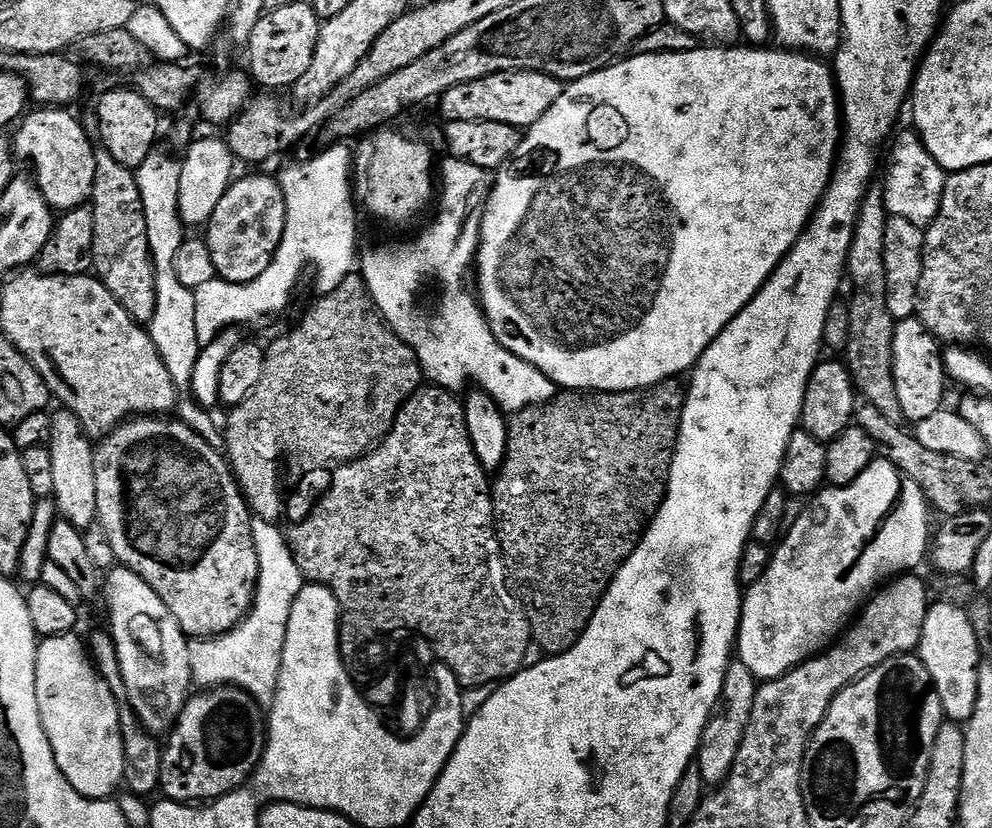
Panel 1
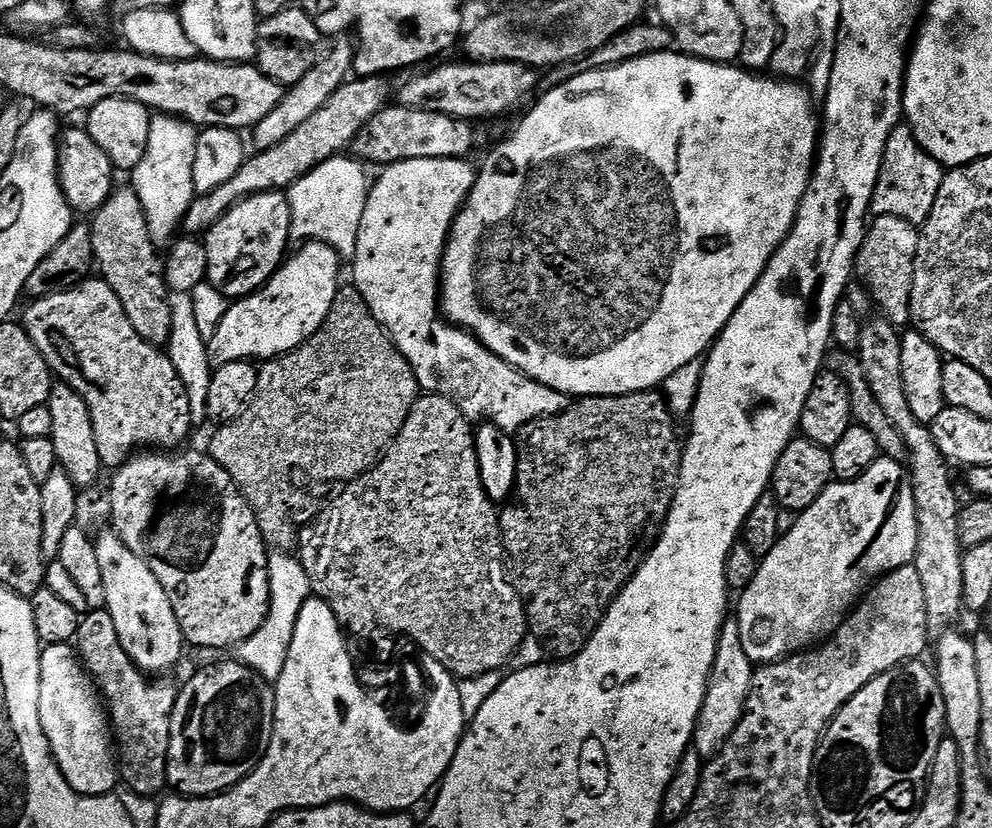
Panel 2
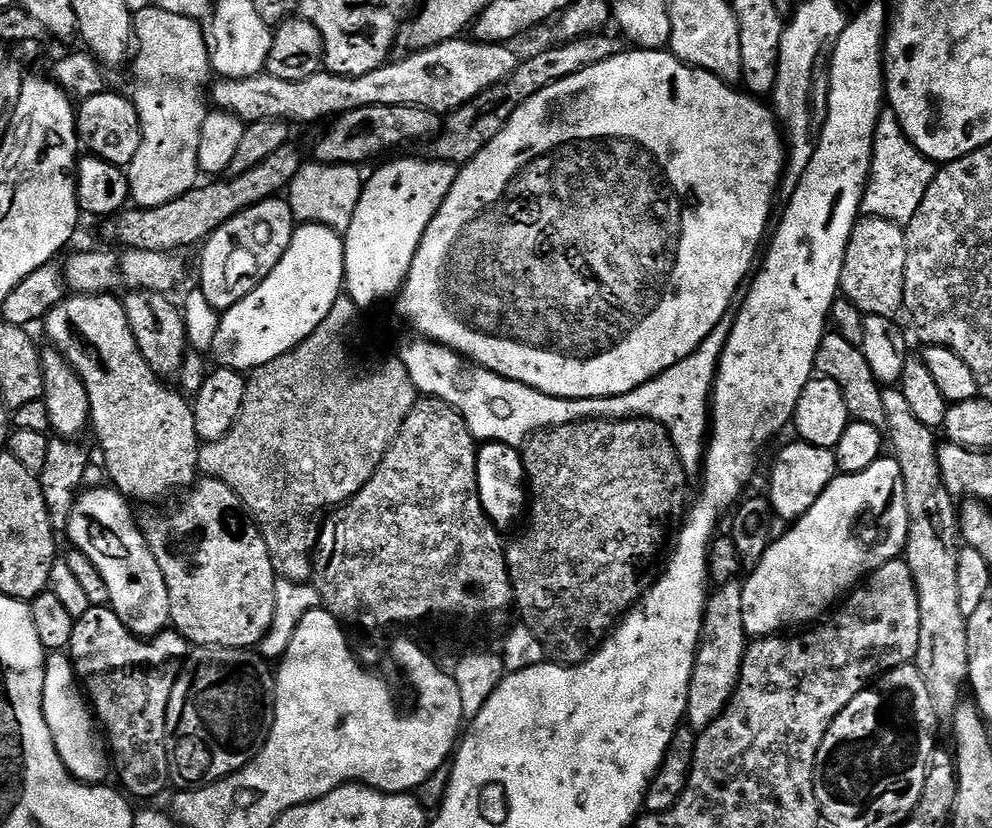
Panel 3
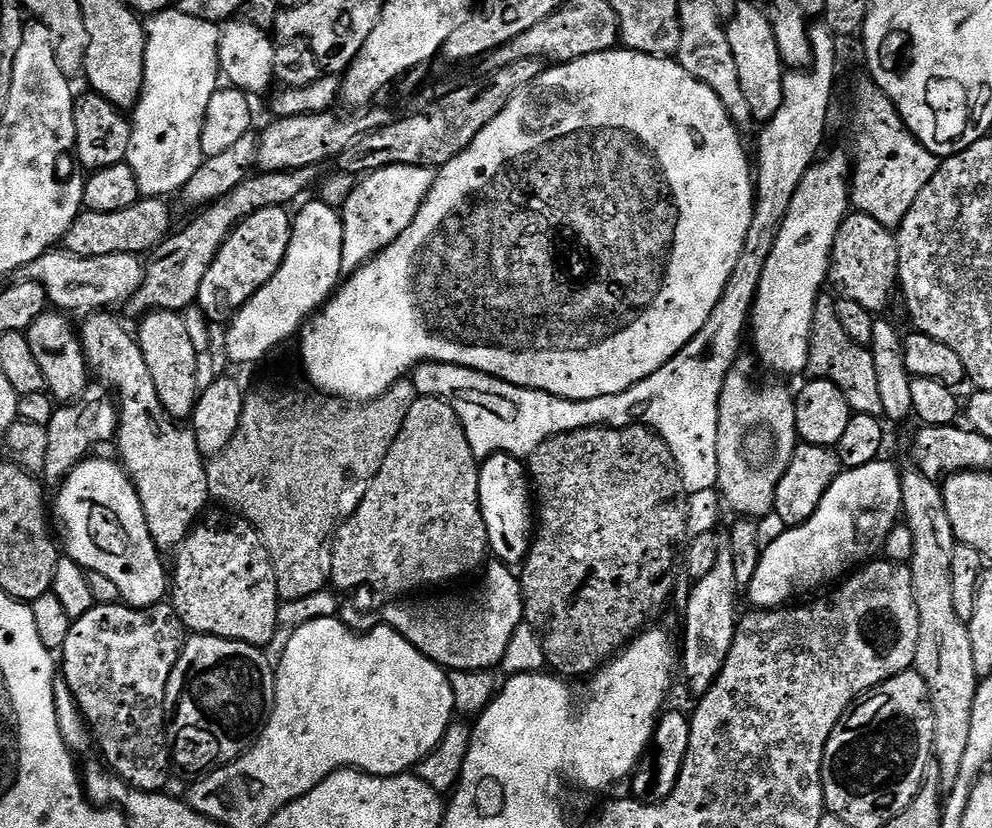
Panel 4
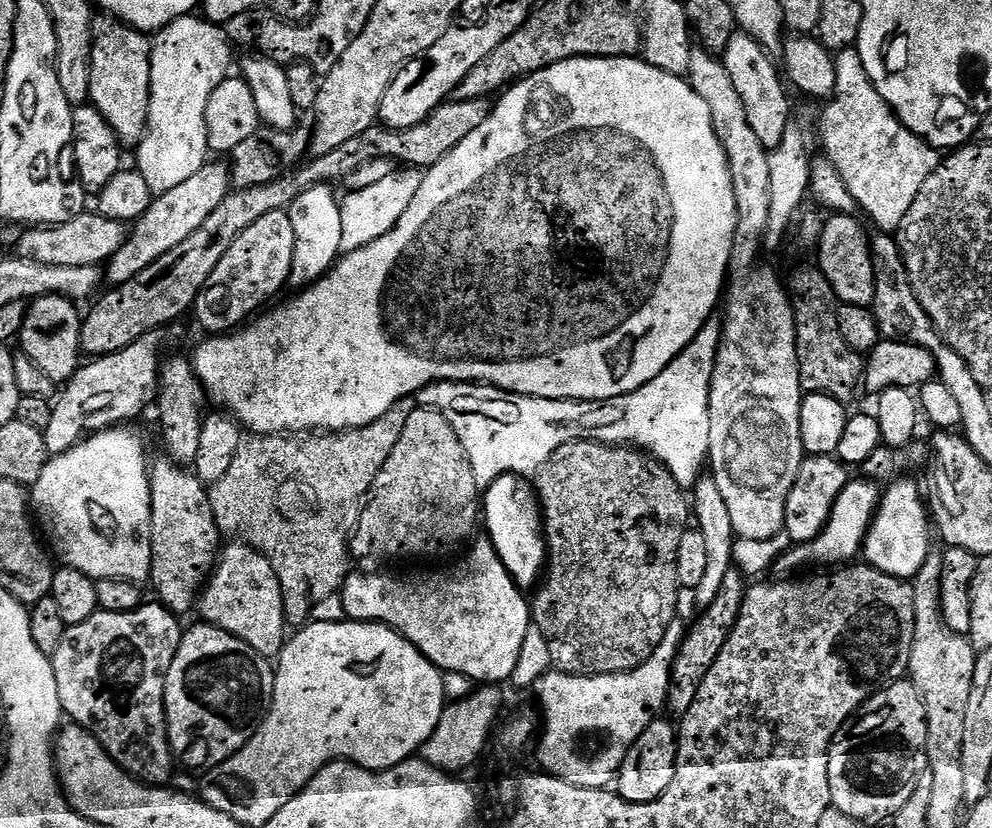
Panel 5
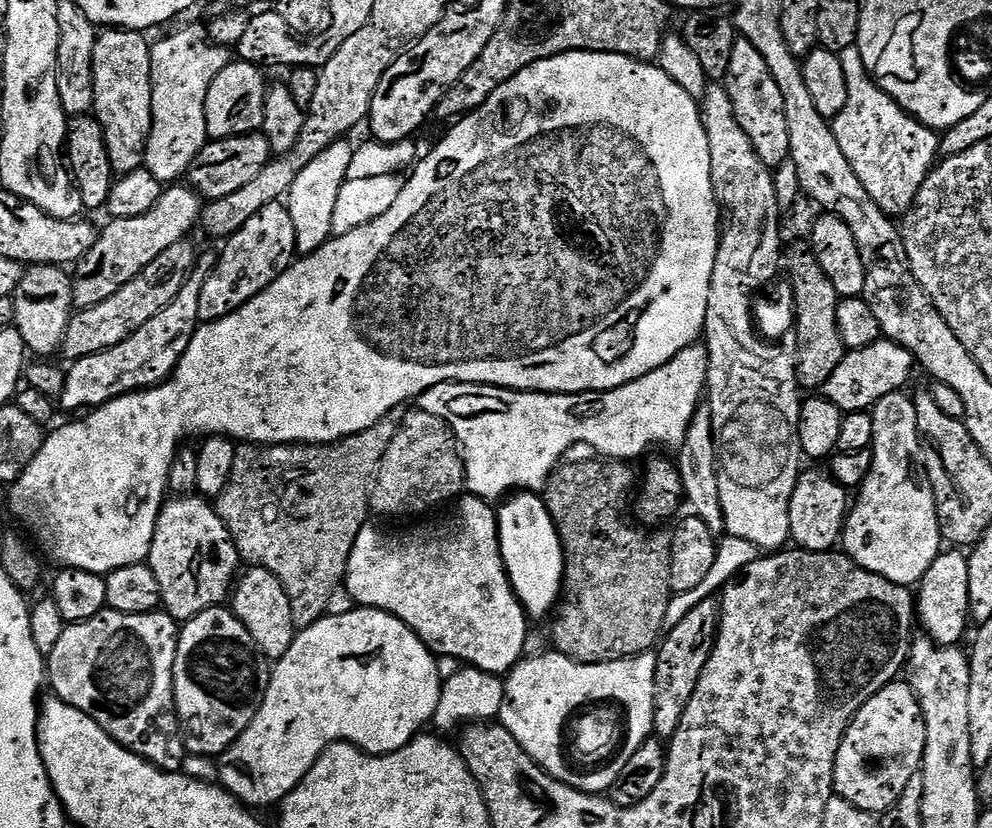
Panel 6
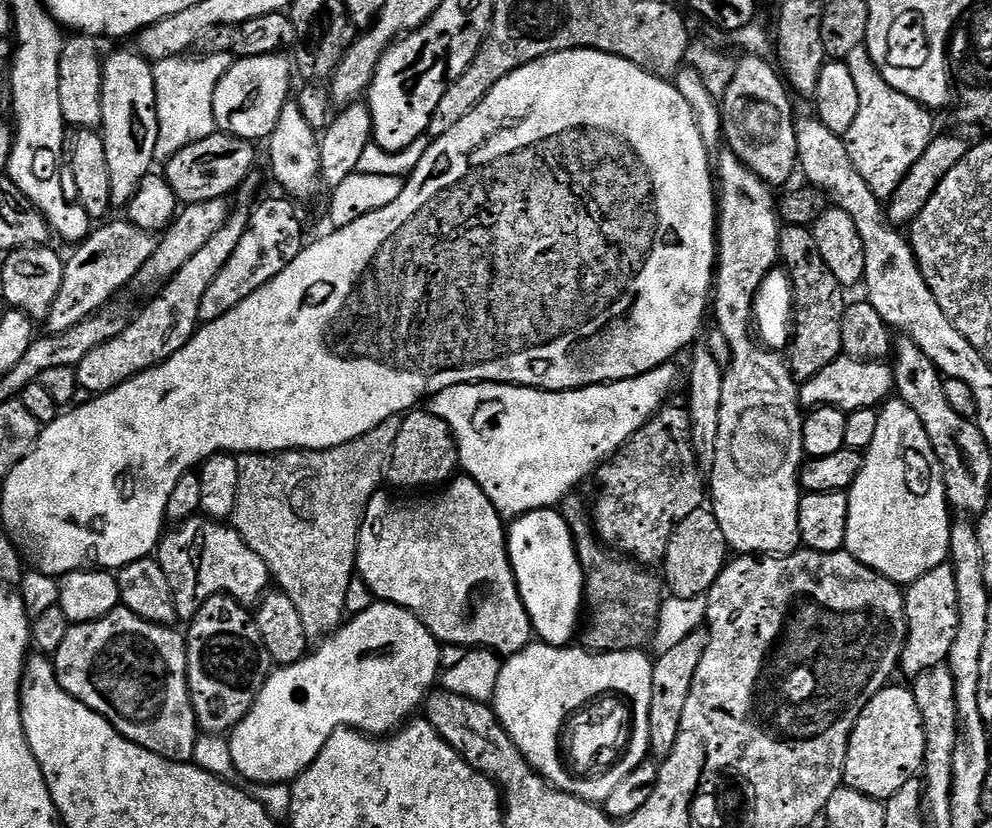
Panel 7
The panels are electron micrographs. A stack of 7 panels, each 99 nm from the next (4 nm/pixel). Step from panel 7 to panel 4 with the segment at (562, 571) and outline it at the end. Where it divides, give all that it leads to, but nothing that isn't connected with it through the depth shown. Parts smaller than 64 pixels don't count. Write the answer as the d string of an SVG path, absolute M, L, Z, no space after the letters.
M496 452L480 464L480 509L488 527L488 547L491 555L501 564L523 565L534 535L534 492L530 487L523 459L510 456L506 452Z

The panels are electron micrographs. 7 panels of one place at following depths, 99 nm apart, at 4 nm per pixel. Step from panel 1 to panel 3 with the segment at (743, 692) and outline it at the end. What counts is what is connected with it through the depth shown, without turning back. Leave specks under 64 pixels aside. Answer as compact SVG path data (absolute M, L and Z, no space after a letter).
M739 583L721 584L708 597L704 611L704 629L696 651L694 670L690 678L690 694L686 706L686 724L699 734L724 713L740 681L744 652L750 638L742 626L742 587Z

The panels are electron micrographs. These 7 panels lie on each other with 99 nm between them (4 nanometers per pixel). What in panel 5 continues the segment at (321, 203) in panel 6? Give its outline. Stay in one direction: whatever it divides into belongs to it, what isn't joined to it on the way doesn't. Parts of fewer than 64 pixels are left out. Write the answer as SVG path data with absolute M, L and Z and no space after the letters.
M327 183L308 188L291 206L290 215L294 222L294 262L292 263L293 285L310 285L320 280L334 267L342 253L341 201L331 192Z

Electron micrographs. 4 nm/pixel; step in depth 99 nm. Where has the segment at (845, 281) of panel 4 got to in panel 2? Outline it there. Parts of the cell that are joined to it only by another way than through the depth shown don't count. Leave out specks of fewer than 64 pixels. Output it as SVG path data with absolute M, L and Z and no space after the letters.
M893 216L875 217L867 225L864 241L856 253L854 272L868 287L874 303L880 307L879 315L889 324L907 325L910 320L910 298L914 286L914 258L920 237L917 225Z

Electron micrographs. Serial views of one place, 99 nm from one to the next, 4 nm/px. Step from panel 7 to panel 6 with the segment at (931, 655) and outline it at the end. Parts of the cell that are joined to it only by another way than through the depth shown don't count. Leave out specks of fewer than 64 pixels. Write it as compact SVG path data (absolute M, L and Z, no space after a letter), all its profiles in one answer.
M944 550L934 559L933 565L926 571L918 583L918 595L914 608L918 613L918 624L925 628L927 639L936 644L956 646L961 643L964 631L970 625L970 566L968 556L960 550Z

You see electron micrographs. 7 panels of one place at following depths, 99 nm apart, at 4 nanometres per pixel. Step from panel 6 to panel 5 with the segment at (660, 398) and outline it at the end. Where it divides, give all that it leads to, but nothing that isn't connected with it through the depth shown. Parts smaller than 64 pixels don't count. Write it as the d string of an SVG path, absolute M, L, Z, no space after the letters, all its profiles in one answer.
M705 319L704 329L676 355L675 358L646 386L625 396L609 400L543 400L537 396L520 396L517 392L505 392L503 388L483 382L453 382L442 380L428 384L418 393L421 405L436 408L454 426L454 434L462 442L474 466L474 478L481 490L487 490L499 476L517 475L525 478L539 472L562 446L571 440L597 440L600 444L635 446L655 456L674 474L674 482L685 490L696 487L708 460L710 446L710 394L712 375L720 349L722 324L719 319Z

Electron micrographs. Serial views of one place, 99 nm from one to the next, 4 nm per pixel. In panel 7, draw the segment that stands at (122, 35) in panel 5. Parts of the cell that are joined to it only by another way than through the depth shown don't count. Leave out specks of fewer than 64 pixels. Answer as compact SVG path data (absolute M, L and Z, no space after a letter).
M139 51L107 53L102 67L102 122L100 128L106 146L106 166L110 166L110 198L112 208L127 209L130 198L138 194L142 178L153 171L152 164L157 163L158 114L156 113L156 87L154 86L153 65L140 55Z

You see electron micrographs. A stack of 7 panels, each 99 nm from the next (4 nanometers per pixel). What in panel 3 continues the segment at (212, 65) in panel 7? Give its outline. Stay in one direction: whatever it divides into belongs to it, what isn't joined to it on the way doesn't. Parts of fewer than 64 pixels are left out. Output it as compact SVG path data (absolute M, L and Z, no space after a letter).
M149 6L142 9L141 12L135 13L134 16L134 60L136 56L136 80L140 85L136 88L136 96L134 95L134 103L136 105L136 113L140 119L140 145L138 146L138 154L134 154L132 163L126 169L128 178L128 191L130 200L135 207L138 208L157 208L166 202L174 202L174 198L178 198L182 194L186 194L191 188L197 187L198 180L196 176L201 175L198 166L198 142L202 134L202 122L206 115L206 107L204 108L204 100L200 97L200 87L204 83L209 83L210 65L208 63L208 47L204 41L206 32L202 27L201 21L191 20L190 18L182 18L179 14L169 14L167 10L158 10L155 6Z

